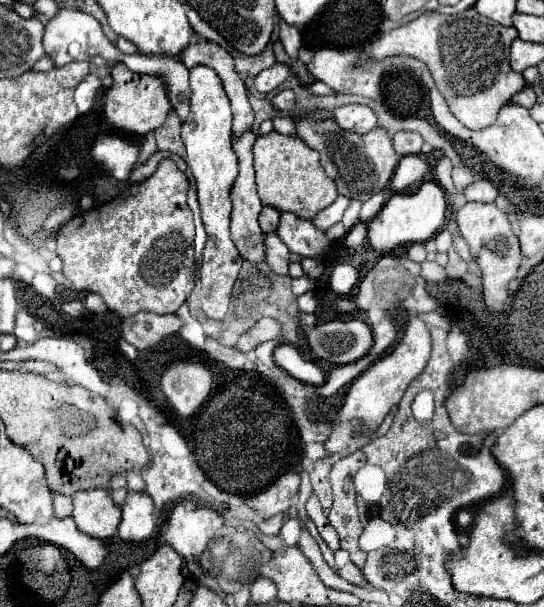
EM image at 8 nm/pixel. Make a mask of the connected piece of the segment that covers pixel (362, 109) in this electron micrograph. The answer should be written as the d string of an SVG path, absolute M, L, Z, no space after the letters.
M342 105L334 111L334 121L344 131L352 131L360 135L372 131L378 125L374 111L366 105Z

